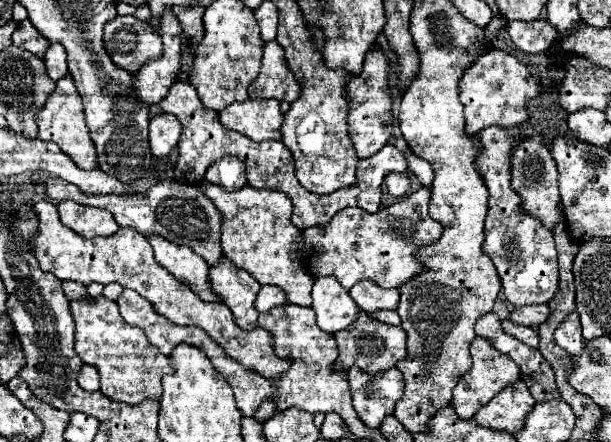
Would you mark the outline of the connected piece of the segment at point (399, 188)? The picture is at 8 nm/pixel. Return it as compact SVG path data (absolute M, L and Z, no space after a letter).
M389 172L385 176L385 184L387 184L387 190L389 190L391 196L403 197L409 192L409 176L407 176L407 172L403 172L403 174Z

